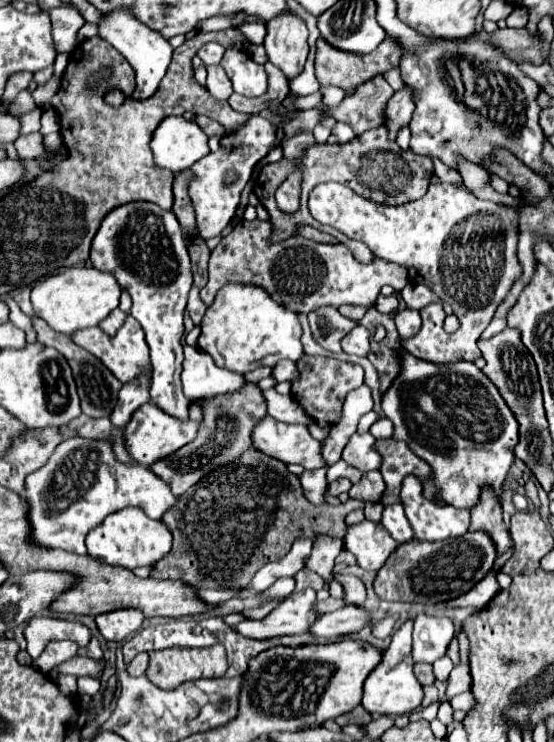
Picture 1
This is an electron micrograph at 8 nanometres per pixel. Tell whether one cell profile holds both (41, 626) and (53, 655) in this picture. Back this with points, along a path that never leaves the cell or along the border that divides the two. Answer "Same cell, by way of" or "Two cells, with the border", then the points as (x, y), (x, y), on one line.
Two cells, with the border (33, 660), (37, 660), (43, 654), (45, 647), (50, 642), (69, 640), (70, 642), (76, 643), (76, 646), (79, 646), (80, 648)

